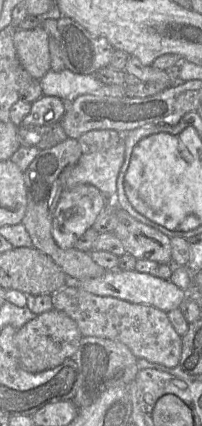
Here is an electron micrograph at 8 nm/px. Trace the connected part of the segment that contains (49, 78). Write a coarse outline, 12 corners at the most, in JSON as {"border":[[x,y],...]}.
{"border":[[49,70],[39,82],[43,95],[67,104],[80,95],[99,95],[92,74]]}

